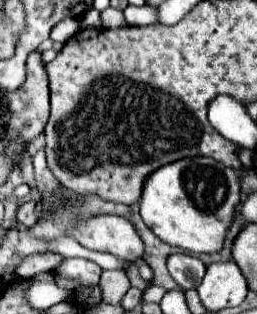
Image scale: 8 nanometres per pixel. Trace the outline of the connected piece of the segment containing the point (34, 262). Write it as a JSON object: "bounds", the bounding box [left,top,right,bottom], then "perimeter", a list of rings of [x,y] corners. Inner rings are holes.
{"bounds":[16,252,64,278],"perimeter":[[[52,252],[28,256],[28,258],[24,258],[22,264],[16,268],[16,276],[18,276],[18,278],[32,278],[32,274],[40,274],[40,272],[54,270],[62,260],[64,260],[64,256],[52,254]]]}

